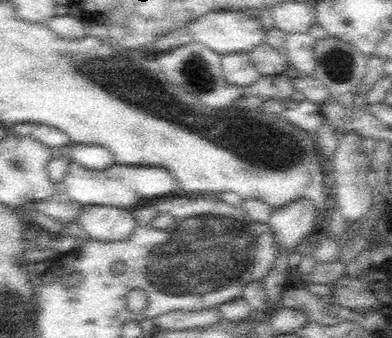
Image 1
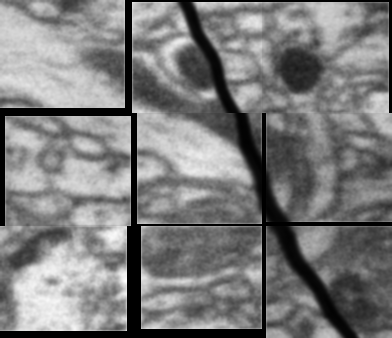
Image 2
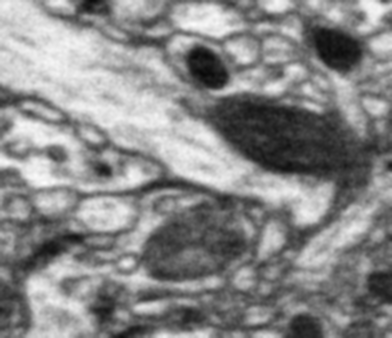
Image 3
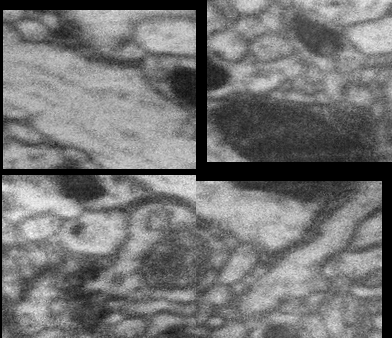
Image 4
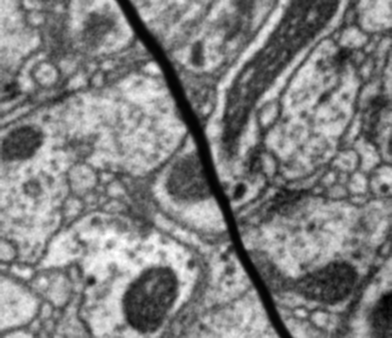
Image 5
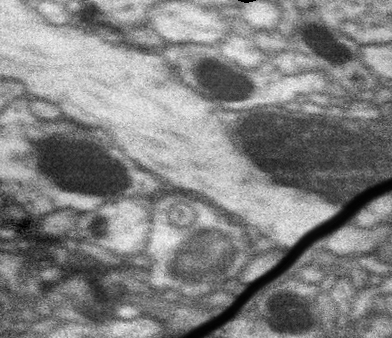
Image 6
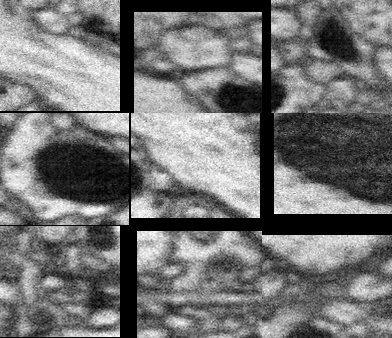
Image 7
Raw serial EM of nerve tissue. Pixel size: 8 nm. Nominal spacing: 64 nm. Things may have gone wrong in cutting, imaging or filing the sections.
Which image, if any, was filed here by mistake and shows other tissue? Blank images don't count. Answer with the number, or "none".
5

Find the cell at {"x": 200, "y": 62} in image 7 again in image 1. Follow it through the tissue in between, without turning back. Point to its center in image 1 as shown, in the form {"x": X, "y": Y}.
{"x": 228, "y": 32}

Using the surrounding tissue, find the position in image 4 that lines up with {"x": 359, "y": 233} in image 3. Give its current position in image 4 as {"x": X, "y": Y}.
{"x": 335, "y": 245}

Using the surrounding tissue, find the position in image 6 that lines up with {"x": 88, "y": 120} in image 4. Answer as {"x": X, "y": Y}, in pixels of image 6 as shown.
{"x": 111, "y": 105}

